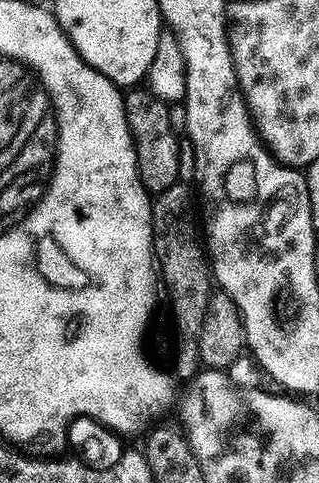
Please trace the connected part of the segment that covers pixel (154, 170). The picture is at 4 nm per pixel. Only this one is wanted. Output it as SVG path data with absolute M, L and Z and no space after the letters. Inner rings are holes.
M130 89L124 99L125 119L137 161L137 178L150 195L156 196L179 180L179 134L171 128L167 103L156 98L149 89Z

